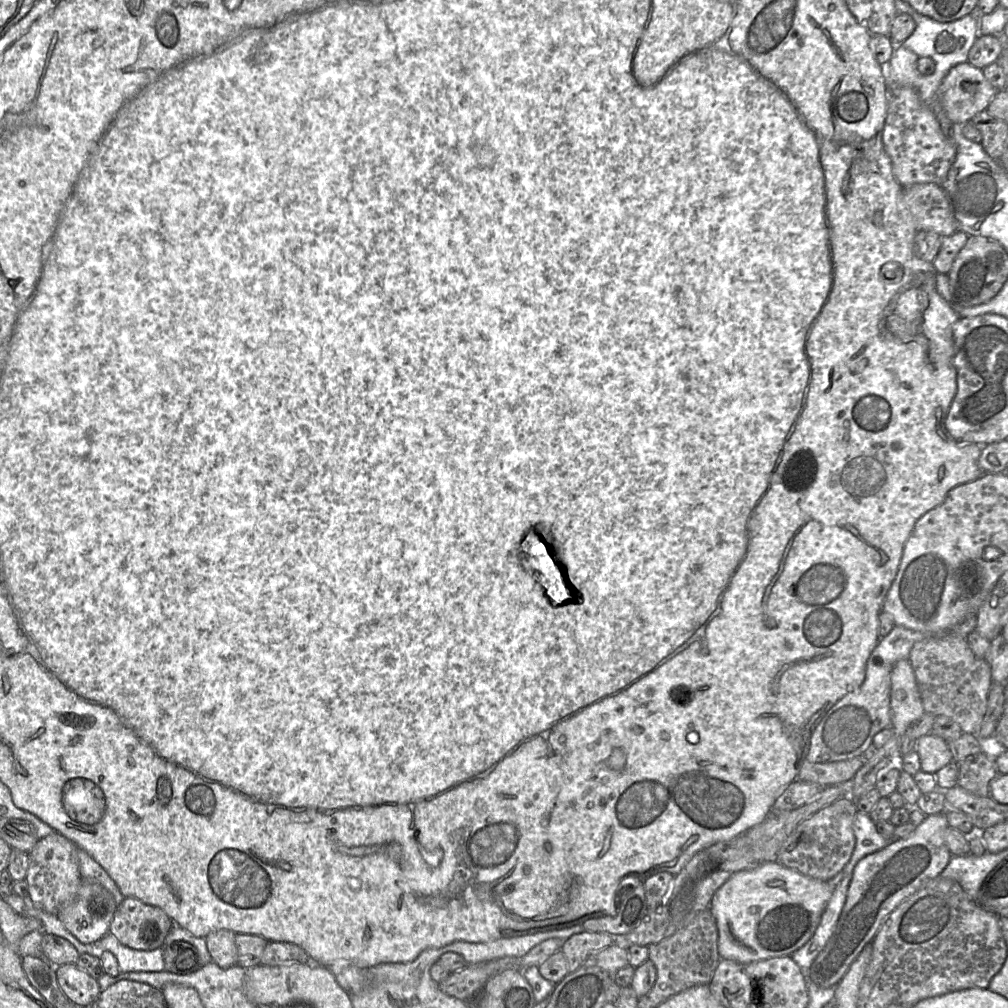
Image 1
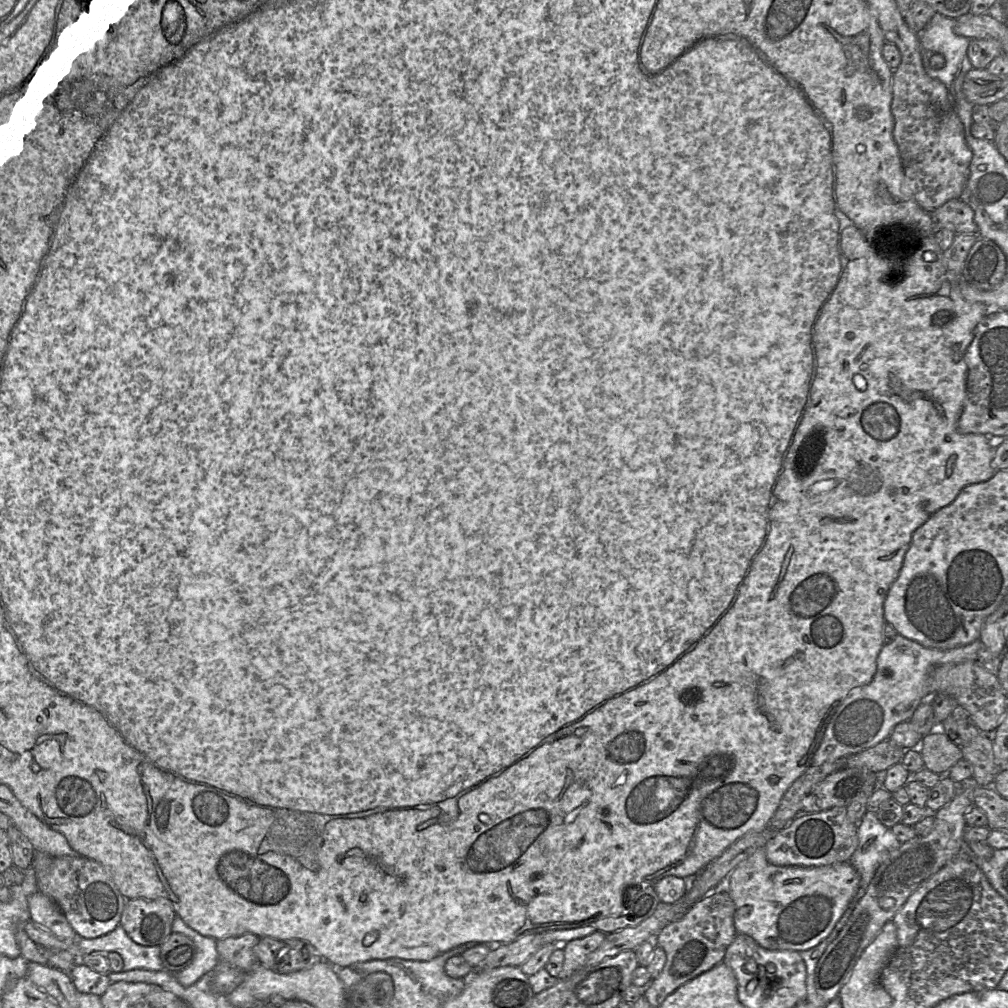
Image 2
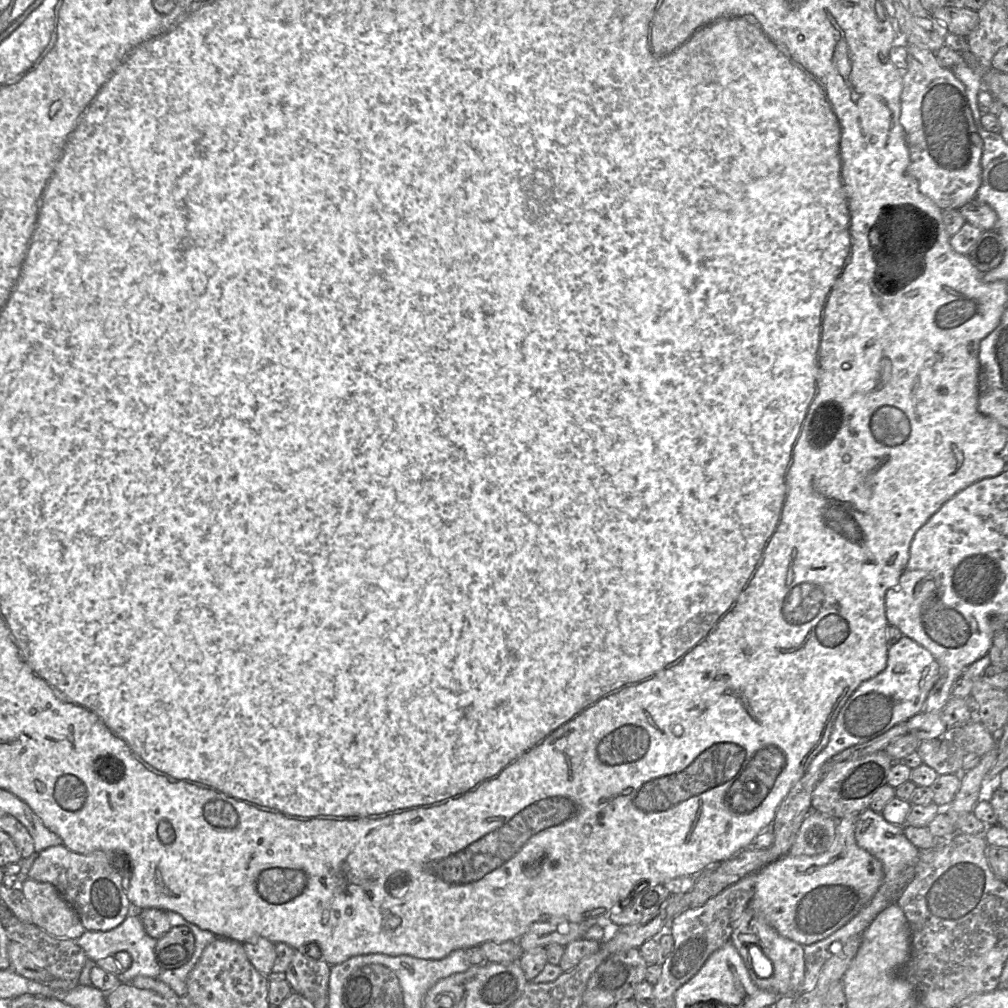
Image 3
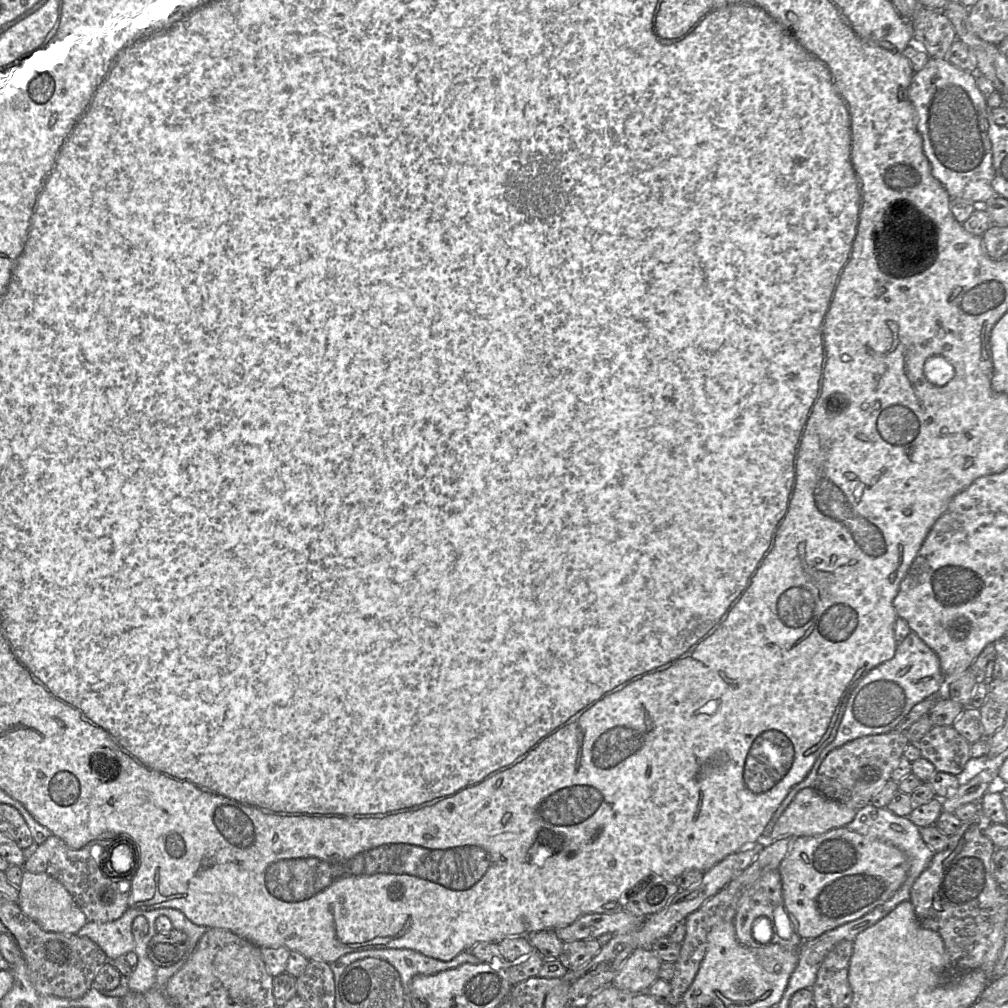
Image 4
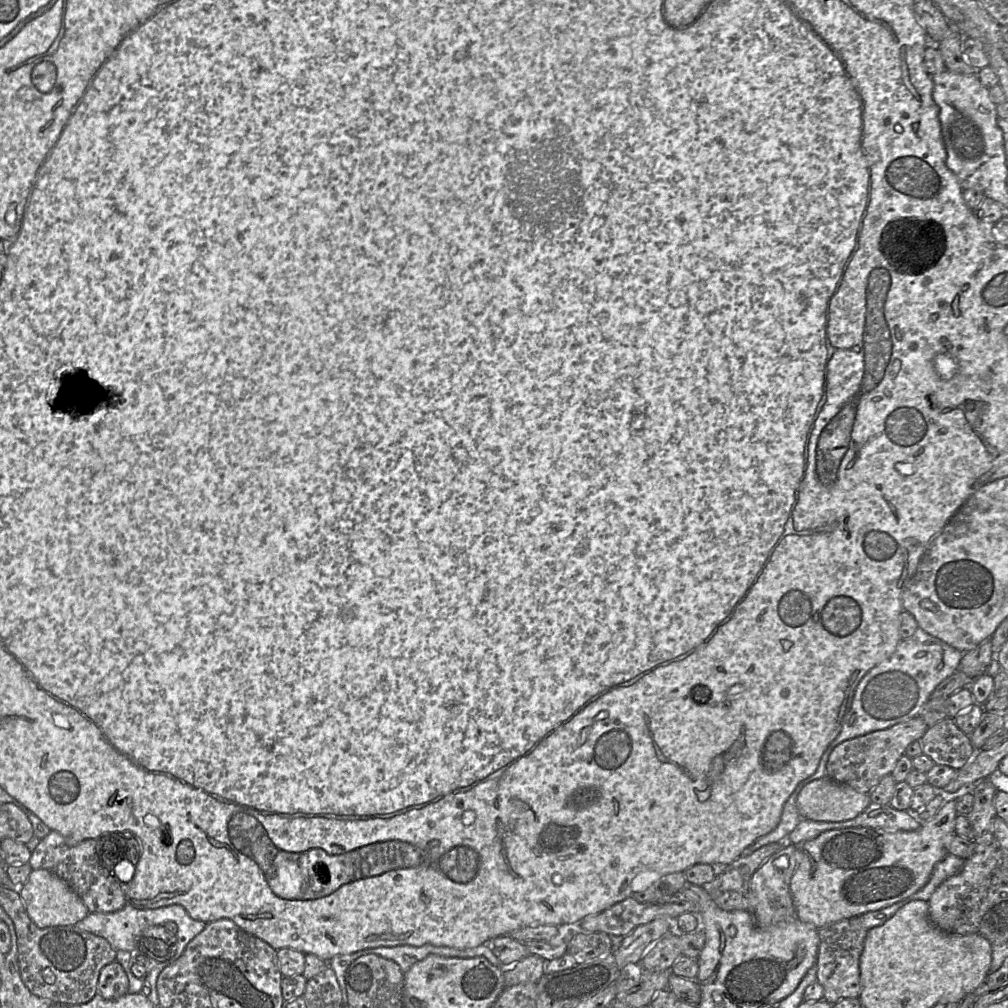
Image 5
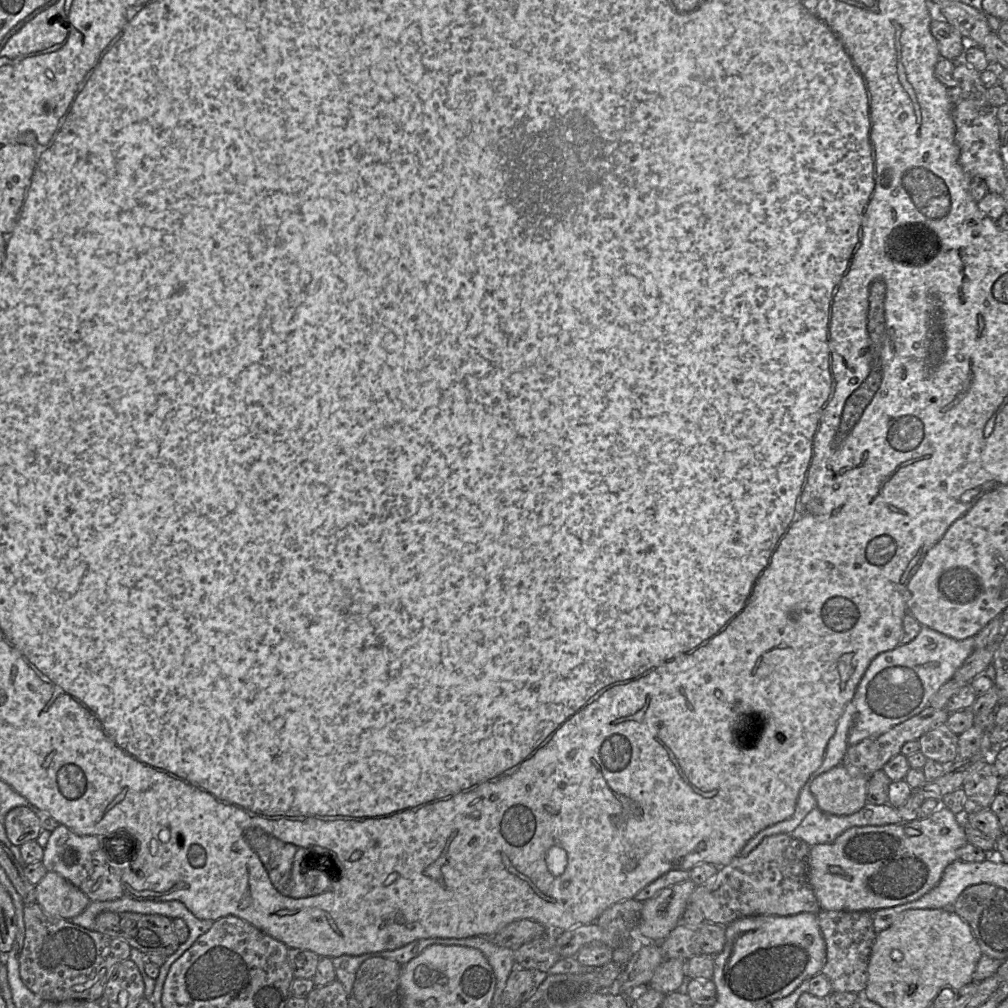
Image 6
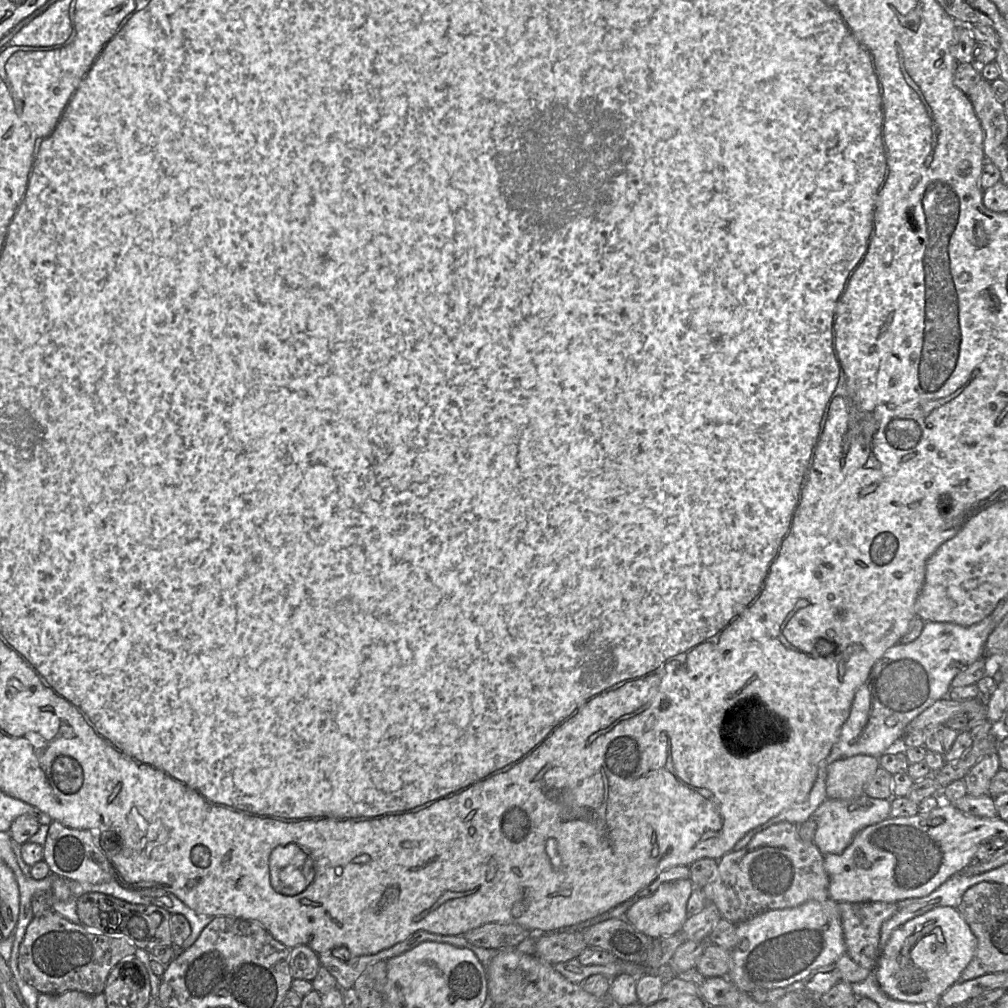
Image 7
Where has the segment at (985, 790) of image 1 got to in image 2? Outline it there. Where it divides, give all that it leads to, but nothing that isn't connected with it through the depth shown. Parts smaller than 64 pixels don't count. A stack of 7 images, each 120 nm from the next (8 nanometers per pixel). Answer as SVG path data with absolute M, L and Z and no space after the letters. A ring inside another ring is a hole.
M994 731L981 732L968 745L961 748L962 759L972 765L972 779L979 787L992 786L994 779L1001 771L995 762L993 739Z

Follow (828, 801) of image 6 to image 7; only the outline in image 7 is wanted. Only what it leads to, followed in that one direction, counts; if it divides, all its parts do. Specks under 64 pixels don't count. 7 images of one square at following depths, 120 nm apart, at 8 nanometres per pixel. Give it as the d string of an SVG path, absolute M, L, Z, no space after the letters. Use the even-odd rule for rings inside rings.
M856 755L836 760L827 767L827 799L854 800L865 794L865 786L880 767L879 759Z

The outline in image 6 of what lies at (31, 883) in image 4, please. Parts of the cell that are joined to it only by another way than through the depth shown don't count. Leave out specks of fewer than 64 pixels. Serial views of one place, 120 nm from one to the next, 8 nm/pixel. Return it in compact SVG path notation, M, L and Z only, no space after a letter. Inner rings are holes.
M47 872L35 891L36 903L47 915L65 920L82 913L90 902L78 887L55 872Z

